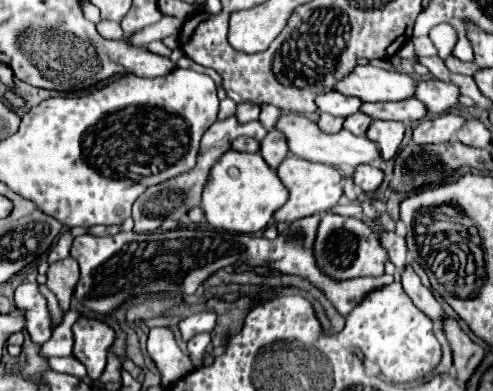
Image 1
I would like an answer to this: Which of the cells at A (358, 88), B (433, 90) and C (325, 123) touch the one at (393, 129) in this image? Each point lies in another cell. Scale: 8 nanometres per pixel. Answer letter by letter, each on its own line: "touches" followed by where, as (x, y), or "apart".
A: apart
B: apart
C: apart

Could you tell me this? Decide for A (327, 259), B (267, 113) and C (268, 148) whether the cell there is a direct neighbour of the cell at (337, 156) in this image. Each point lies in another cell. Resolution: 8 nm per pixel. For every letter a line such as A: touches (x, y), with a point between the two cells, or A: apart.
A: apart
B: touches (278, 120)
C: touches (286, 138)

